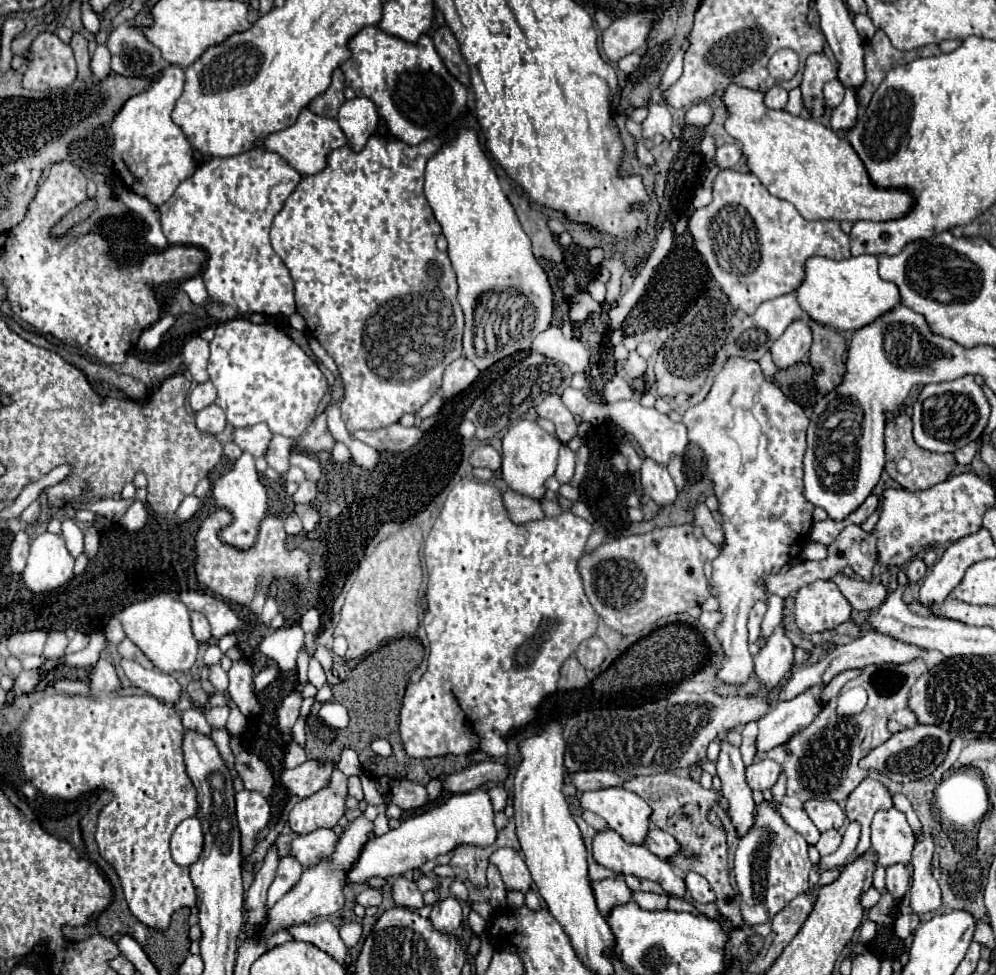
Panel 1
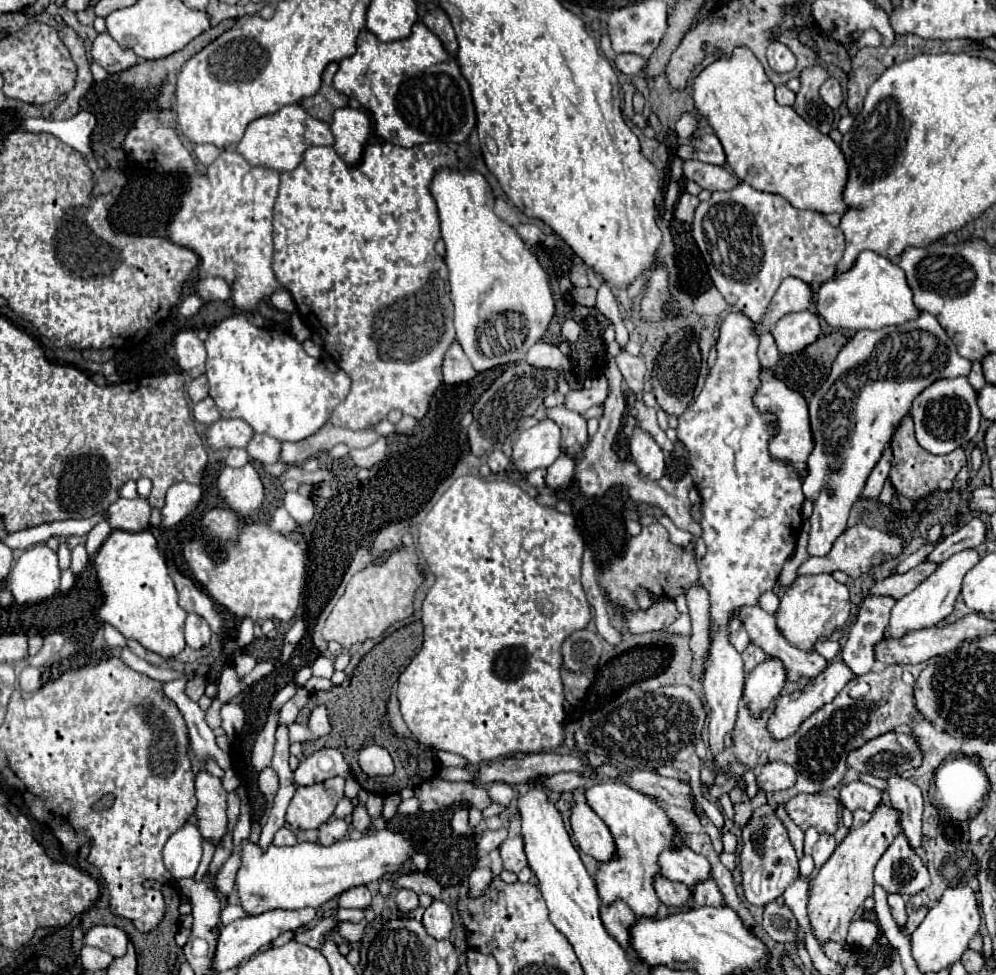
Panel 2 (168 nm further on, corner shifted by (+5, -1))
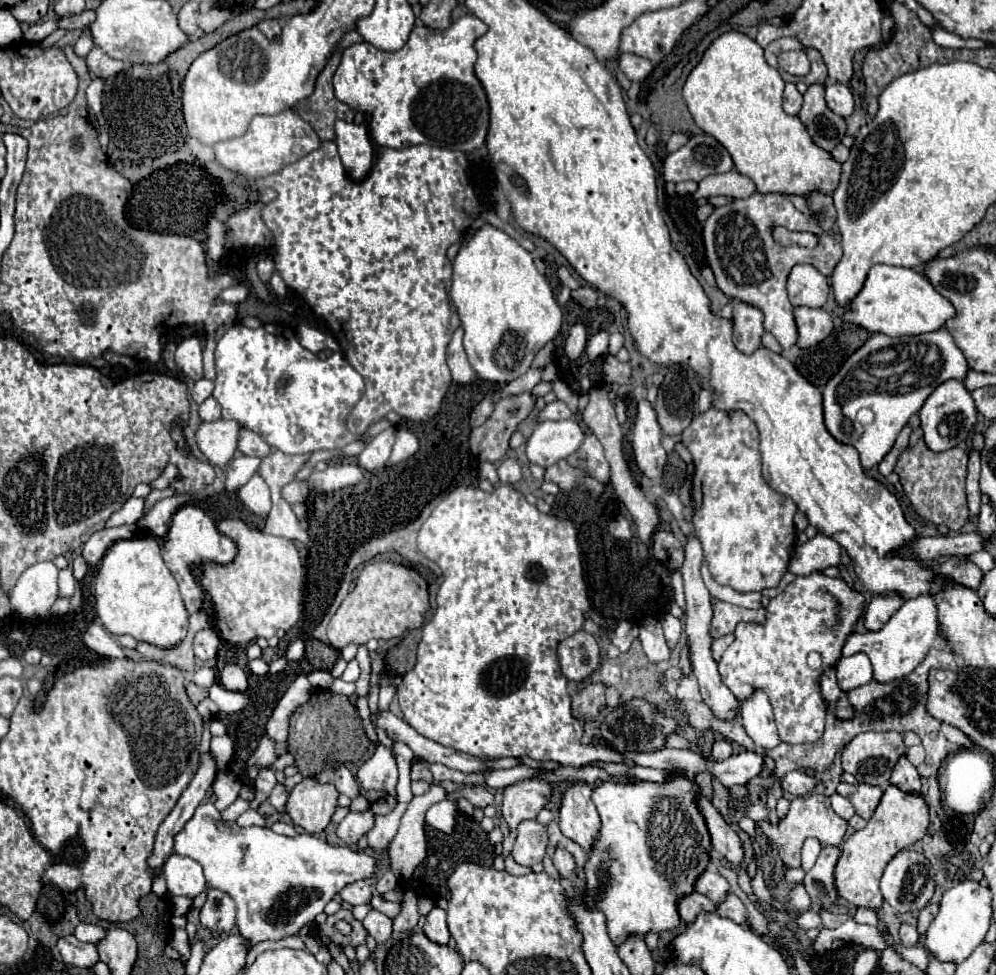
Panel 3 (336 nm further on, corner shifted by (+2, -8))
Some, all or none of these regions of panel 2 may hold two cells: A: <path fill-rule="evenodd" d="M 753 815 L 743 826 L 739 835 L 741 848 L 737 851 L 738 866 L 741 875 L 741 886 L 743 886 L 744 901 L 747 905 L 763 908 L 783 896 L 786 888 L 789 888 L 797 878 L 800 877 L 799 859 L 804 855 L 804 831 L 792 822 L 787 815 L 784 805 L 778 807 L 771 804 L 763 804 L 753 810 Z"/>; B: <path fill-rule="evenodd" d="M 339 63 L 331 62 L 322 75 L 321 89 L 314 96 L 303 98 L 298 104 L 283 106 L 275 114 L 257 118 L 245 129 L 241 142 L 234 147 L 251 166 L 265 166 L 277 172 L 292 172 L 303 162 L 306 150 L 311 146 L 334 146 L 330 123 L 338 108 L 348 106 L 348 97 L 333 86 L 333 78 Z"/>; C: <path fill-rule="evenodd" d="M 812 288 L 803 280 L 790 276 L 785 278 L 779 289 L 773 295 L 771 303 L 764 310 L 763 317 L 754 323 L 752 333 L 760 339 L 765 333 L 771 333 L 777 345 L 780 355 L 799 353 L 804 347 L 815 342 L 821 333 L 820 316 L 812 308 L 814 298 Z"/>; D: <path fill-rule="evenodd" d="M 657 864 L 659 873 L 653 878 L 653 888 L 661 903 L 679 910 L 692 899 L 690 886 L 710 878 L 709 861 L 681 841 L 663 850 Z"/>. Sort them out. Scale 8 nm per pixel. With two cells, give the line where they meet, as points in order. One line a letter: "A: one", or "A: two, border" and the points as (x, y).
A: two, border (777, 807), (776, 814), (787, 830), (788, 837), (798, 859)
B: two, border (300, 103), (309, 114), (329, 124)
C: two, border (811, 308), (787, 313), (770, 332)
D: two, border (658, 875), (663, 875), (673, 881), (679, 881), (689, 887)

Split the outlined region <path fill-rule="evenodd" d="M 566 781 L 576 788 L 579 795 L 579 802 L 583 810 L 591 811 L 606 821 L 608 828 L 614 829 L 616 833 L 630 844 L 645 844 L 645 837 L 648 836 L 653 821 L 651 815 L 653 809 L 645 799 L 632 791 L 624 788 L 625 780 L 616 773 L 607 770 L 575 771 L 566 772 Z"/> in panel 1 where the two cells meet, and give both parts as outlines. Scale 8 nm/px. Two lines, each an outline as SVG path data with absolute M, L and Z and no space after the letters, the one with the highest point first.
M601 769L575 771L575 773L566 772L566 781L574 785L578 794L608 787L623 786L625 783L625 780L616 773Z
M616 786L586 791L579 795L579 802L583 810L599 815L606 821L608 828L614 829L624 841L634 845L645 844L645 837L653 825L651 820L653 809L640 795L628 791L624 786Z

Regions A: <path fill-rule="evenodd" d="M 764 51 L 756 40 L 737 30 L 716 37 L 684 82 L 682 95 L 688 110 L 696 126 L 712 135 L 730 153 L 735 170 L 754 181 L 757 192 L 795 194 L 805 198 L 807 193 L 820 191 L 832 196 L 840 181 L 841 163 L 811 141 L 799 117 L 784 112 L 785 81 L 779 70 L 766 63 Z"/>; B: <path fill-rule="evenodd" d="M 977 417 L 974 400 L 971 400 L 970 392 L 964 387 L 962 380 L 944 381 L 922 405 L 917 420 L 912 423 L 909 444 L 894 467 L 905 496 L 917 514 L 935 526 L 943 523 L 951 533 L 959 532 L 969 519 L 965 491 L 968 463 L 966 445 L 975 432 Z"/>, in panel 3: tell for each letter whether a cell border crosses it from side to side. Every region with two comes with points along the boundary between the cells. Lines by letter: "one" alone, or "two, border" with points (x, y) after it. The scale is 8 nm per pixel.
A: one
B: two, border (917, 419), (925, 444), (933, 450), (938, 451), (952, 446), (965, 446)

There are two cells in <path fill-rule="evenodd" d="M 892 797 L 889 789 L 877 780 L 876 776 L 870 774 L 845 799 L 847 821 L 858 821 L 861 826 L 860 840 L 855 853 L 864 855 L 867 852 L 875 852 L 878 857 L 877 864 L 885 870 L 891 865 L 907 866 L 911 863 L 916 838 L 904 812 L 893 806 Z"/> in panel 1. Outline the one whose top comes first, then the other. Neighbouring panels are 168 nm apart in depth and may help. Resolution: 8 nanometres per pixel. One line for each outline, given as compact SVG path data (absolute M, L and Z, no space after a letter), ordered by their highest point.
M866 776L858 787L845 799L845 815L847 821L858 821L861 826L860 840L856 847L857 855L872 851L870 825L876 811L888 810L893 807L889 789L876 776Z
M896 807L876 811L870 825L872 851L876 853L883 869L891 865L911 863L915 832L906 815Z

